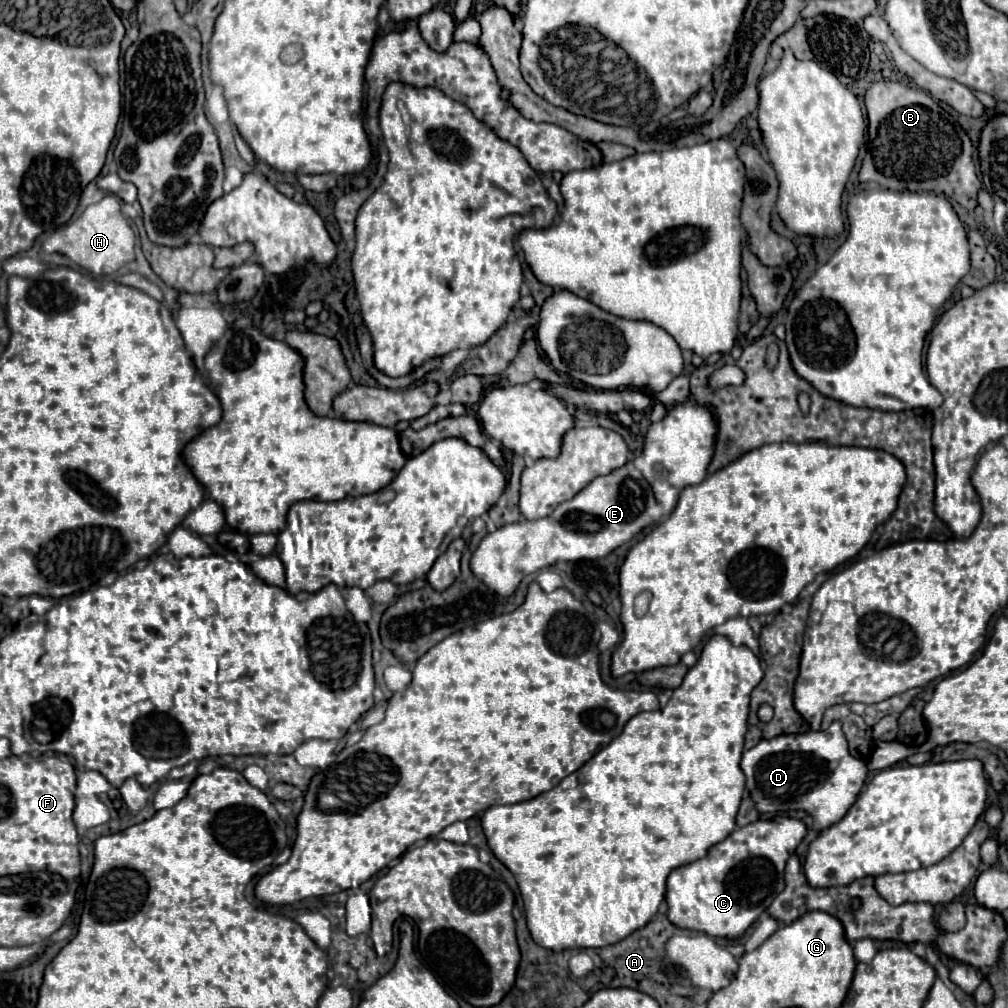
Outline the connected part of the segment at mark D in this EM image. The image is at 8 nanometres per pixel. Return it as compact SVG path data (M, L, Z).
M838 720L832 722L828 730L816 730L816 732L808 730L804 734L780 734L770 740L762 738L754 748L742 752L740 768L746 776L746 790L750 792L750 798L754 800L758 812L772 814L772 808L804 810L806 814L814 818L812 830L816 832L822 832L844 818L844 814L848 812L848 808L854 804L856 796L860 794L866 780L866 772L868 772L866 764L848 752L848 742L844 738L844 732Z

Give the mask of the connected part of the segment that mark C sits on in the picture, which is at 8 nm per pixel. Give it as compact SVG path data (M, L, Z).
M794 818L758 820L744 828L736 828L724 842L710 848L706 858L700 858L692 864L680 866L670 872L666 880L668 920L678 928L704 932L708 936L720 936L730 940L740 938L746 932L746 928L762 912L766 912L772 900L784 890L784 866L804 836L806 836L806 826Z

